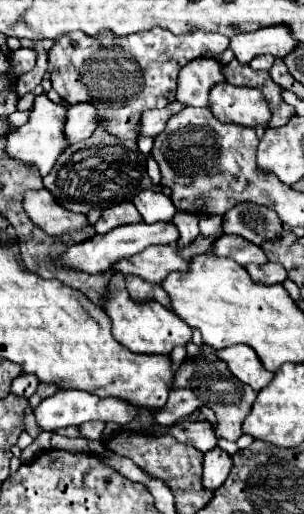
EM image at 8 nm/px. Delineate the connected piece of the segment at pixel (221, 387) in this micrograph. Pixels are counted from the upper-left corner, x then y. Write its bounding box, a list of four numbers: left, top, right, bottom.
[157,345,255,441]

